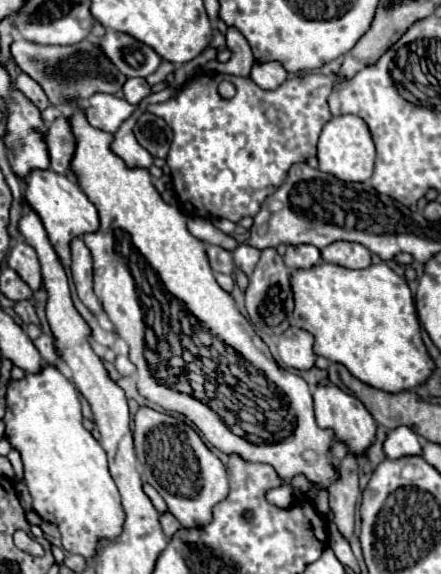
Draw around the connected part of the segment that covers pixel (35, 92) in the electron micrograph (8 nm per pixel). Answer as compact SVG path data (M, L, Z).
M20 73L20 75L18 75L18 79L16 79L16 89L20 89L40 111L44 111L44 109L50 105L48 97L46 97L46 93L40 89L40 85L38 85L34 79L30 79L26 73Z

